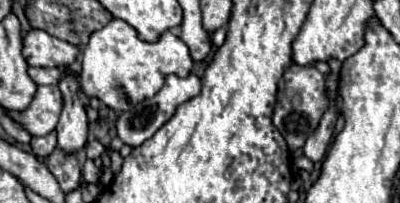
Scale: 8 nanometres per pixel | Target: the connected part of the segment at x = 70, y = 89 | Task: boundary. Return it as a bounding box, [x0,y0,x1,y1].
[57,76,89,154]

